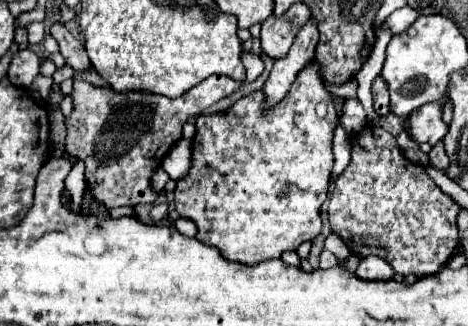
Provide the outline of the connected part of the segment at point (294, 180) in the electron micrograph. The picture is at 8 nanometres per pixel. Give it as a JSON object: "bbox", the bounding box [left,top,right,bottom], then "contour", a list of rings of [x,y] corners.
{"bbox":[175,62,339,264],"contour":[[[309,62],[297,74],[281,102],[267,108],[263,90],[257,90],[235,104],[223,112],[203,114],[197,118],[197,132],[191,142],[191,168],[187,176],[177,180],[175,210],[197,224],[195,238],[199,242],[217,246],[229,260],[257,264],[269,258],[281,258],[283,252],[297,250],[299,244],[313,240],[321,232],[321,204],[329,190],[333,132],[339,124],[339,116],[317,62]]]}

